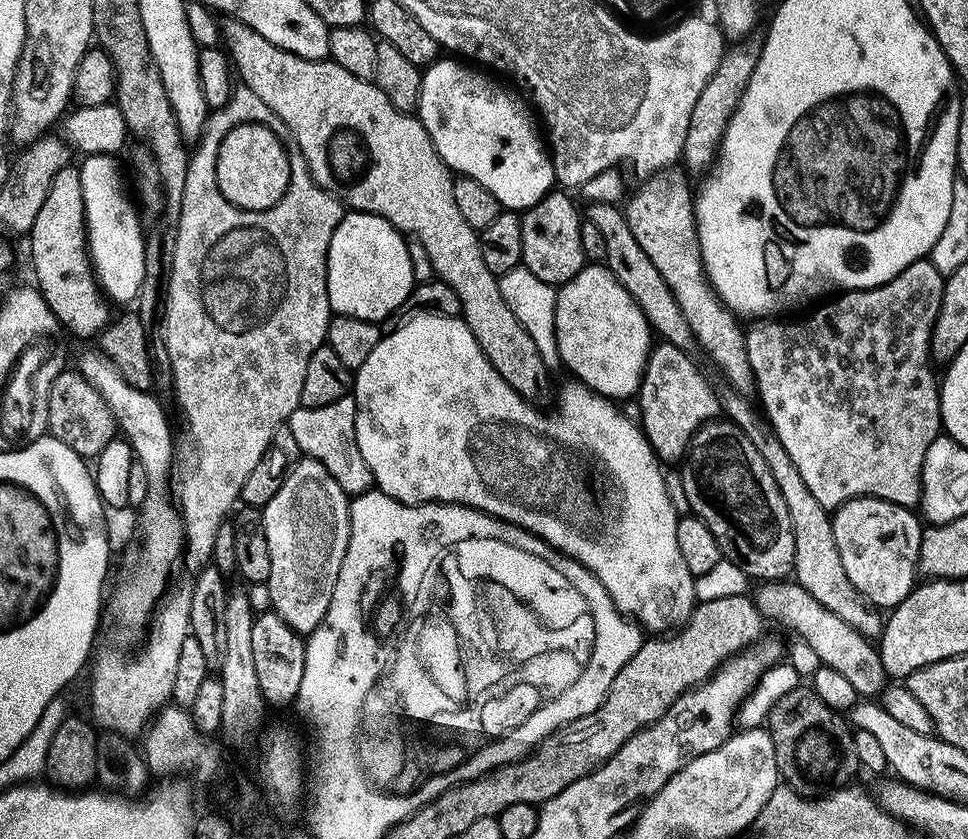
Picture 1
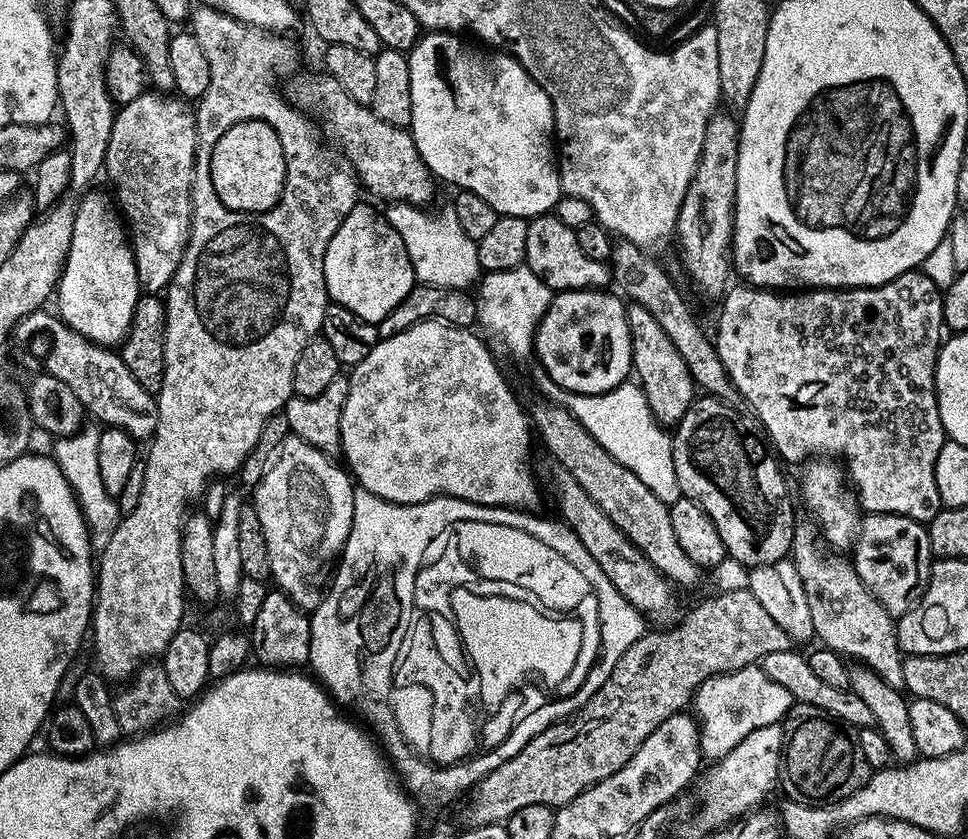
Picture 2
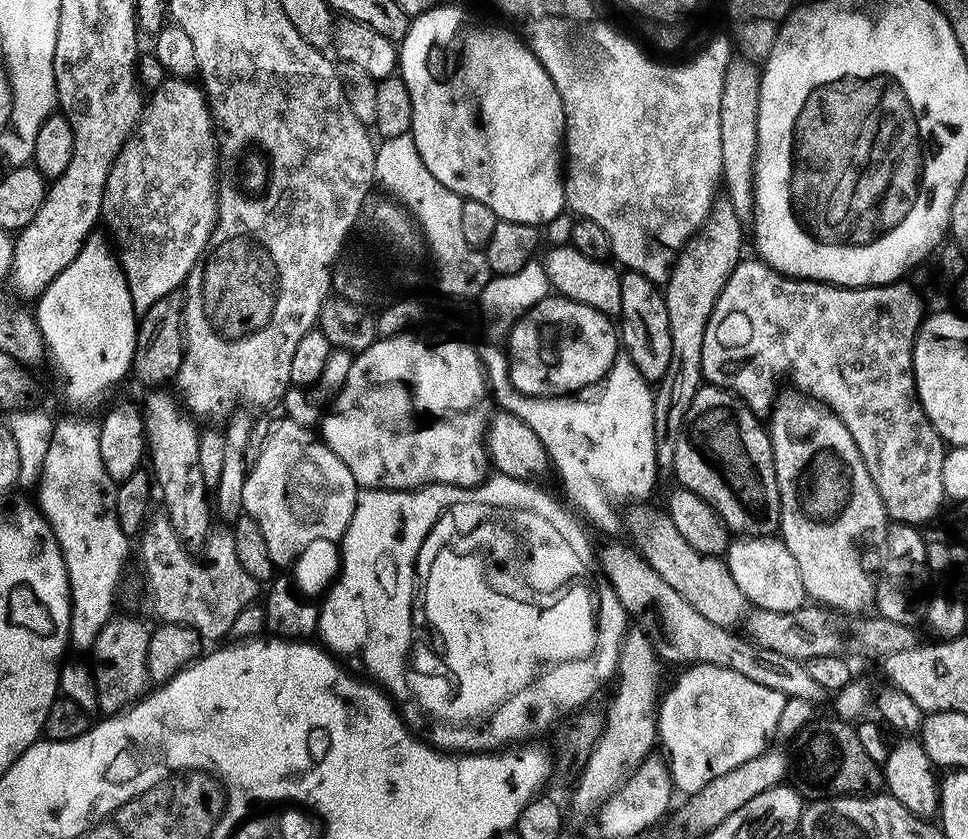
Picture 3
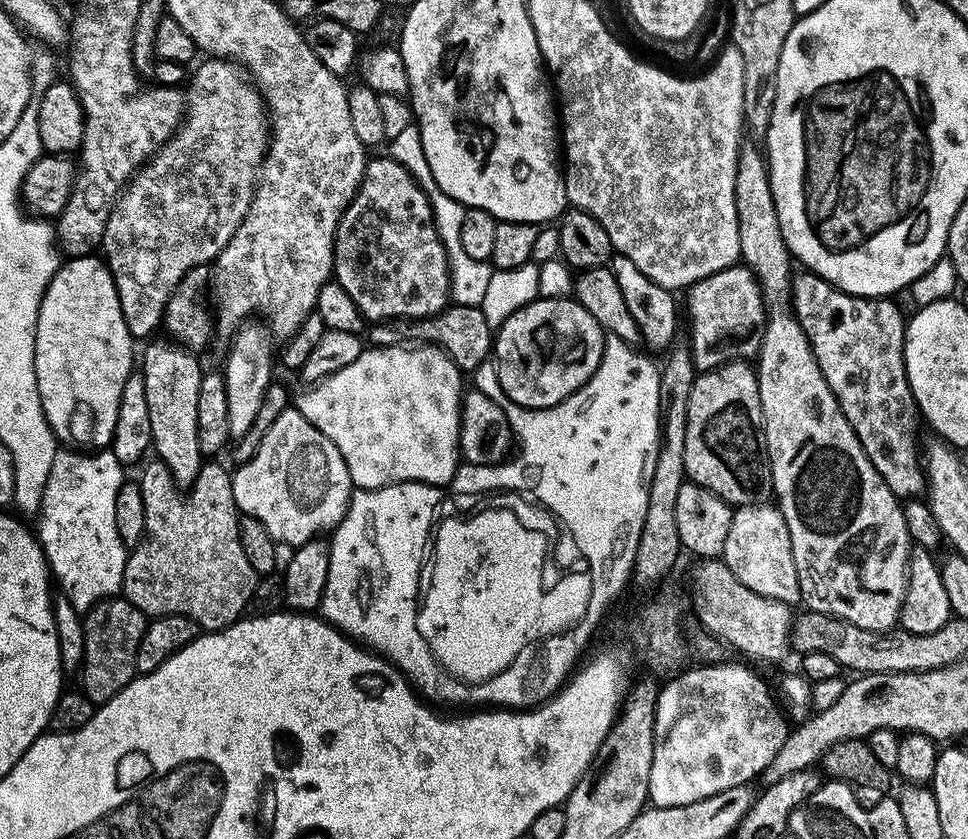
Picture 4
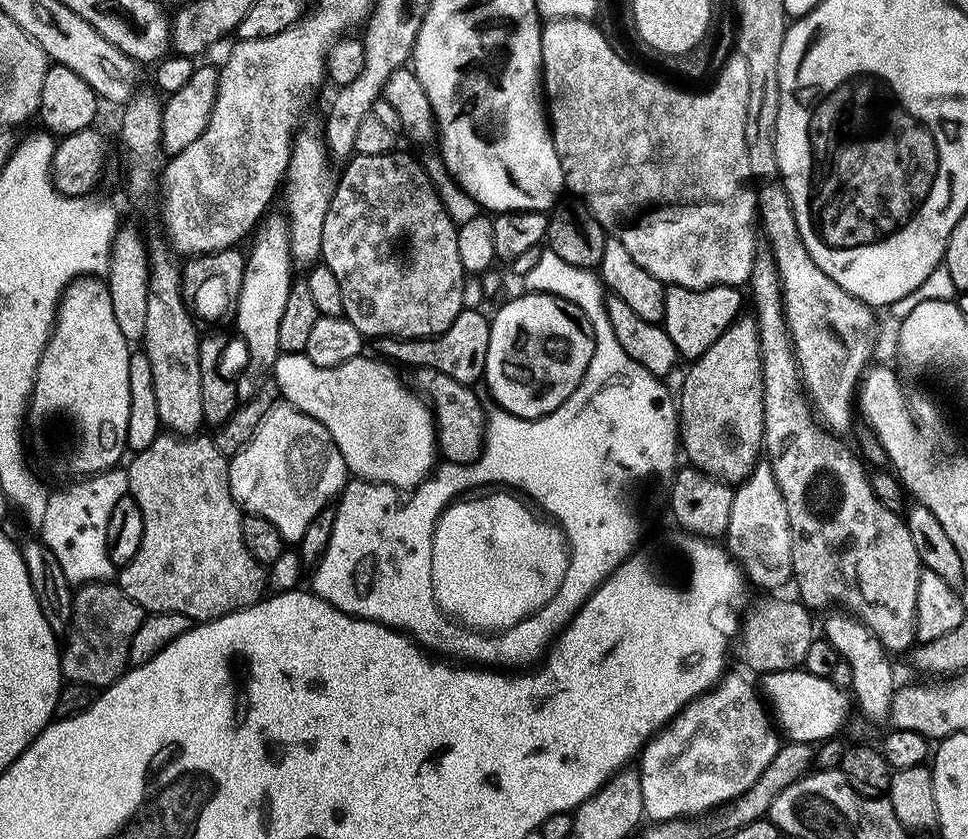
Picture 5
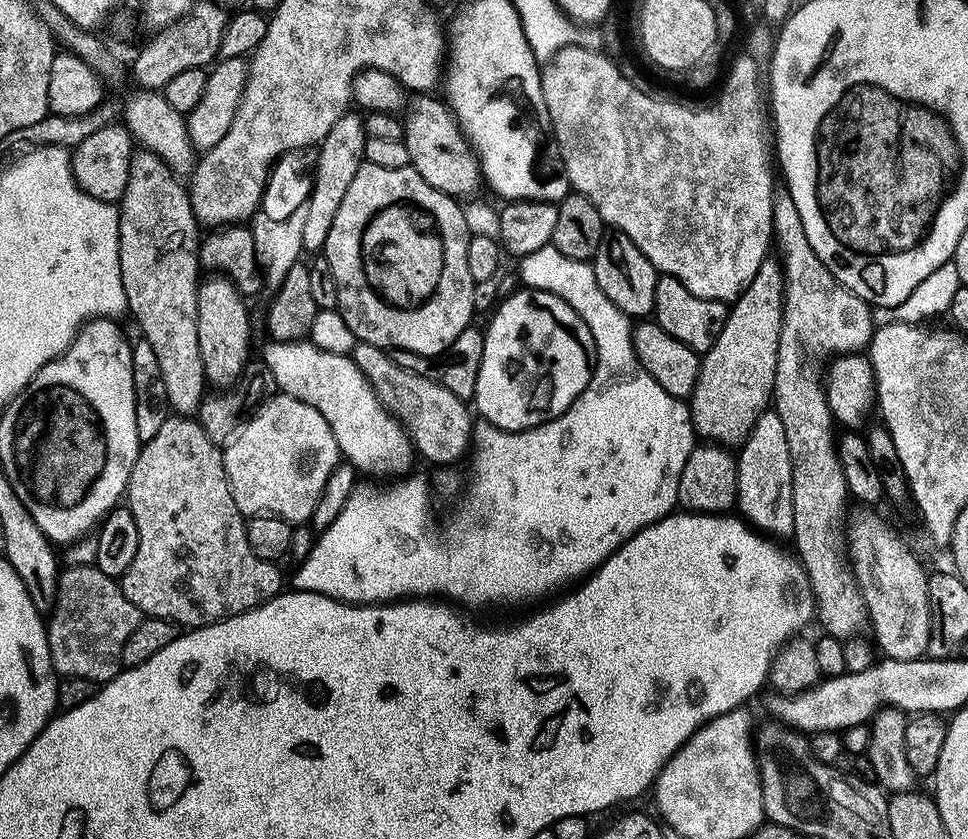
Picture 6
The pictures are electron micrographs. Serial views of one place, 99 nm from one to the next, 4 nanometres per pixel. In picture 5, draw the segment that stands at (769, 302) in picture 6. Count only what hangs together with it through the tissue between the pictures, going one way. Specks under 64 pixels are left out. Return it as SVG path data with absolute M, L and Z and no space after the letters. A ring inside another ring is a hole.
M741 315L720 335L718 342L714 342L714 346L710 346L710 350L706 350L706 354L702 354L687 366L689 368L686 368L684 372L684 382L678 389L678 395L680 395L680 400L678 396L678 440L682 445L683 455L684 452L688 455L687 463L691 467L699 468L701 472L715 476L716 479L724 481L725 484L739 486L756 469L764 448L764 371L762 370L762 354L760 353L760 331L755 319L751 315Z

